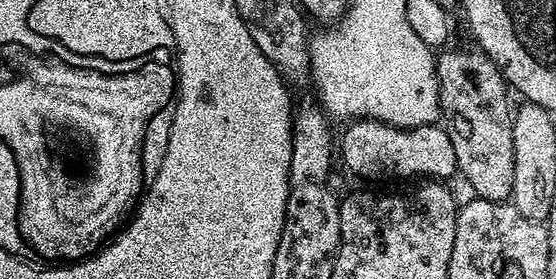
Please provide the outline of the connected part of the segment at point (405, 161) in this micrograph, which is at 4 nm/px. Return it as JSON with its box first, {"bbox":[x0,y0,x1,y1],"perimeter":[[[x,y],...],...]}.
{"bbox":[342,120,458,180],"perimeter":[[[354,120],[354,121],[351,121],[349,123],[349,125],[347,125],[347,126],[350,126],[350,127],[348,127],[347,130],[344,131],[342,134],[342,158],[344,161],[346,161],[347,168],[350,169],[352,173],[359,174],[359,176],[362,178],[374,178],[377,176],[377,174],[422,174],[422,175],[418,175],[418,176],[425,176],[427,179],[430,179],[430,180],[450,180],[450,177],[452,177],[452,176],[455,177],[456,171],[458,169],[458,161],[456,160],[456,152],[452,148],[452,140],[447,136],[445,129],[442,129],[441,127],[438,127],[435,125],[433,125],[433,126],[418,126],[415,130],[401,130],[400,127],[390,126],[390,125],[388,125],[387,122],[376,122],[373,120]]]}

